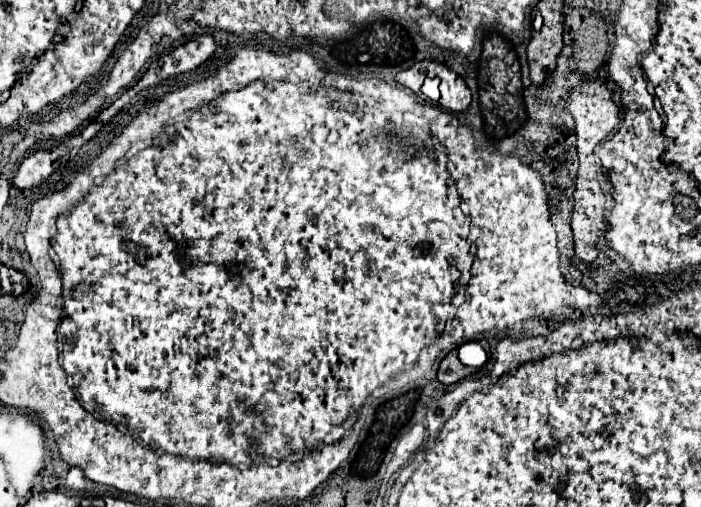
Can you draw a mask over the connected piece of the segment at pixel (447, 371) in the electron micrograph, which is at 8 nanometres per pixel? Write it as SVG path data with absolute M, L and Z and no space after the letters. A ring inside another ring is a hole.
M451 351L441 363L439 363L439 371L437 371L437 379L445 385L453 385L453 383L459 383L463 381L465 377L469 377L473 373L471 367L465 367L459 357L457 357L457 351Z

